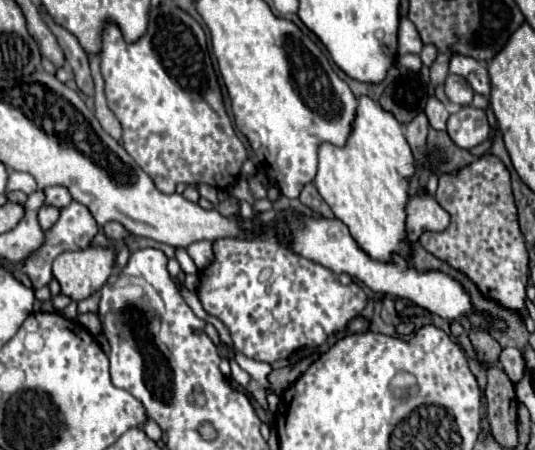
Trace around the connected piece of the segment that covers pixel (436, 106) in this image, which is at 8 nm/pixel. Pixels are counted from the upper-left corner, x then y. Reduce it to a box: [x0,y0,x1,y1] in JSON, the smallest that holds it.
[424,96,450,130]

